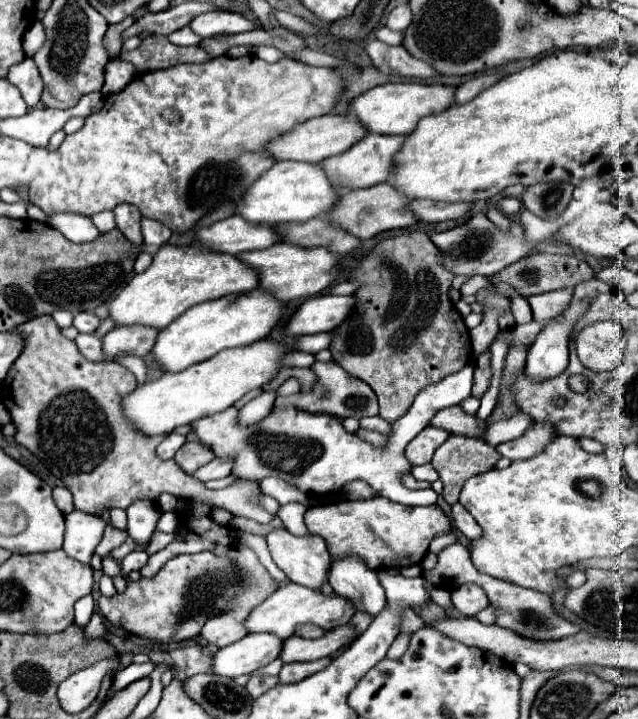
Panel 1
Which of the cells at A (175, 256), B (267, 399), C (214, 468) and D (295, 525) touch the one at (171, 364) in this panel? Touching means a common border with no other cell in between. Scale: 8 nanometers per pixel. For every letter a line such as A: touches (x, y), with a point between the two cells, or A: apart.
A: touches (205, 302)
B: apart
C: apart
D: apart

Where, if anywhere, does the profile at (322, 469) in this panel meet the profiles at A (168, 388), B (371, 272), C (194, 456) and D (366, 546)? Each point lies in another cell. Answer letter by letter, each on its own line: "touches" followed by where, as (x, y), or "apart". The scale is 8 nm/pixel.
A: touches (212, 414)
B: touches (428, 386)
C: touches (205, 445)
D: touches (403, 503)

